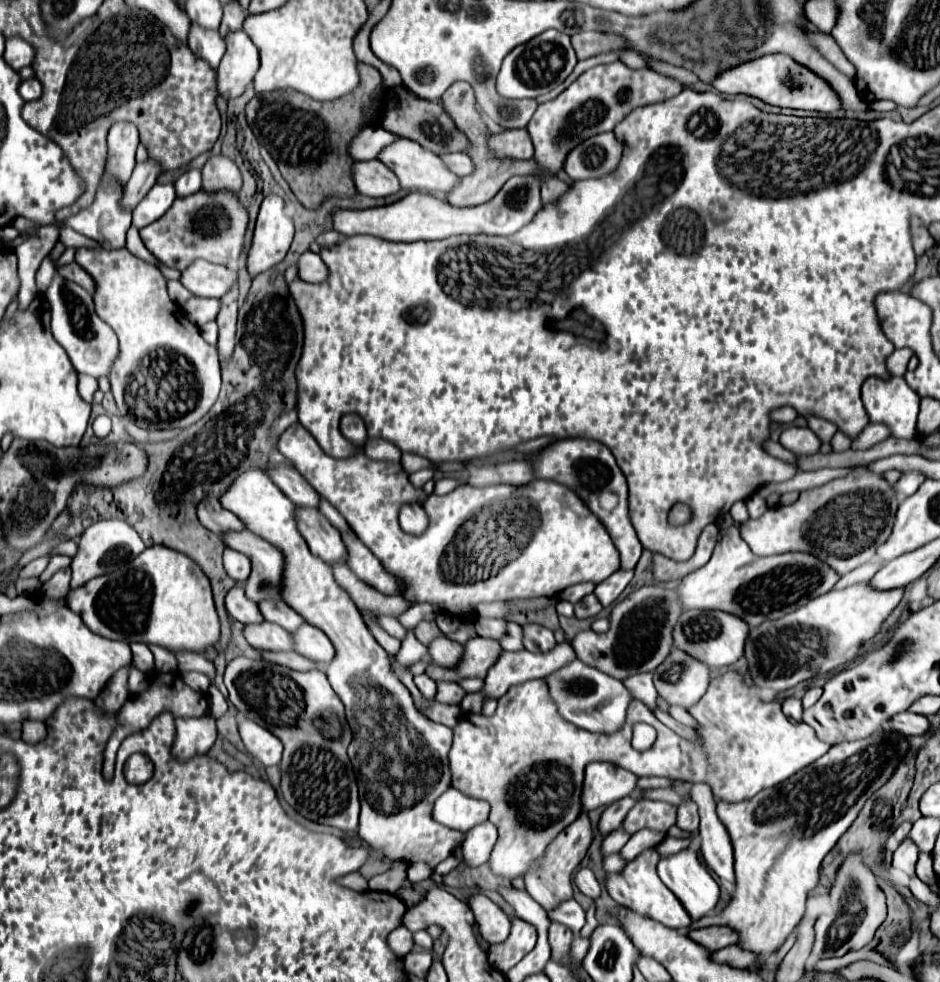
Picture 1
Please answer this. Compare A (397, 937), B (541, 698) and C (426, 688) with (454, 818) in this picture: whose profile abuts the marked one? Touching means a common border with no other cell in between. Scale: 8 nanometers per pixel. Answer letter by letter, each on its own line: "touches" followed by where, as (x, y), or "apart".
A: apart
B: touches (474, 797)
C: apart

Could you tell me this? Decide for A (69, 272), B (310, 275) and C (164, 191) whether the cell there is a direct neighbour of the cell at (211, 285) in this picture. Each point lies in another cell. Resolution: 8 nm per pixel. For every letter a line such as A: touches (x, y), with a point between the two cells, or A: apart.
A: apart
B: apart
C: apart

